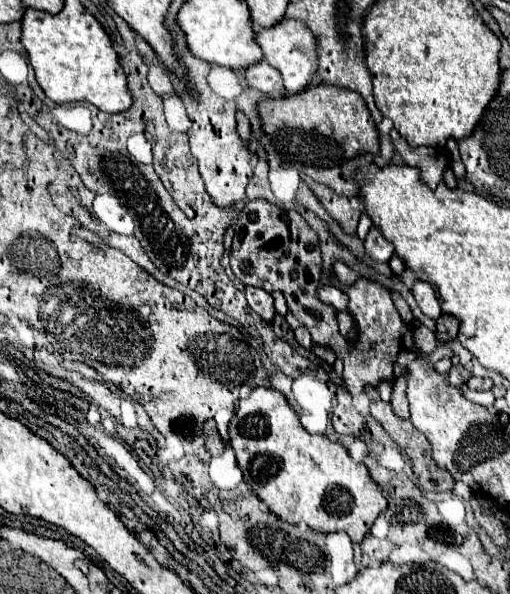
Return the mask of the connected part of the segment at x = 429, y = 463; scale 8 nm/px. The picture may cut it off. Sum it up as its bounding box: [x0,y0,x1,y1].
[367,387,455,491]

